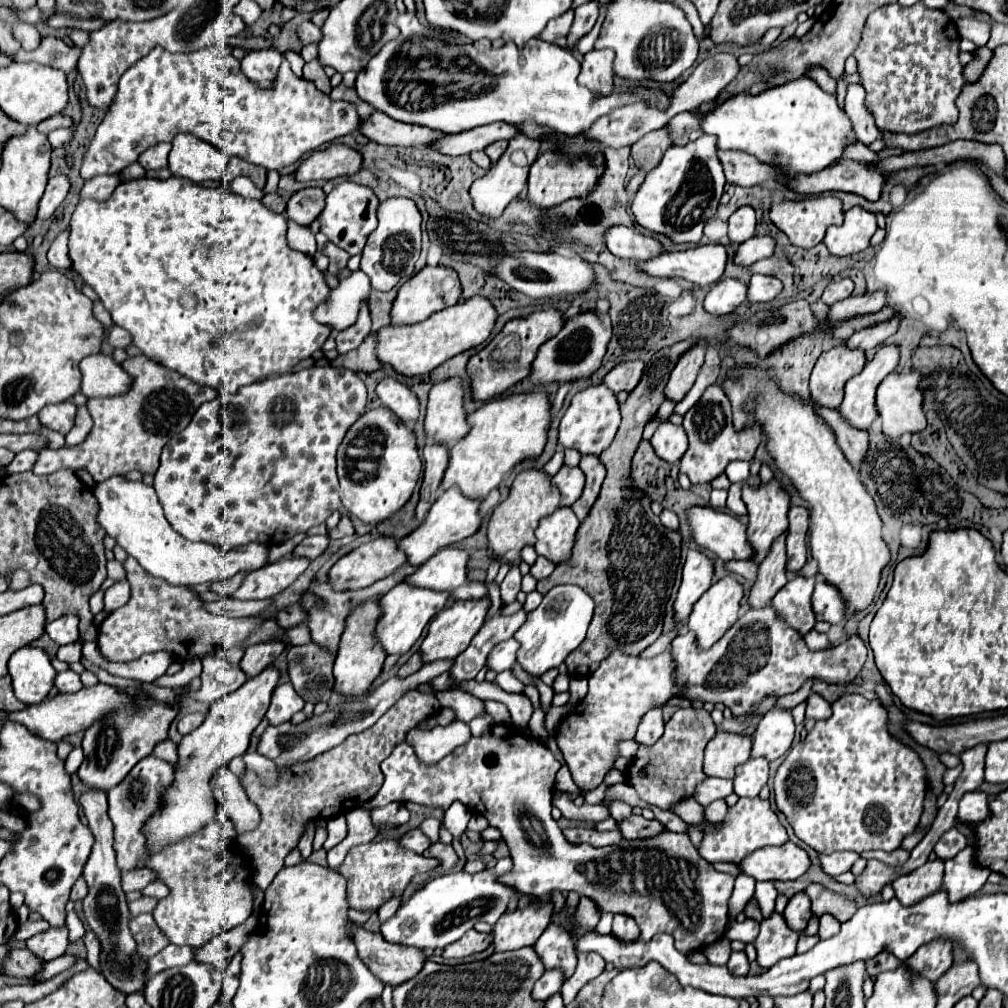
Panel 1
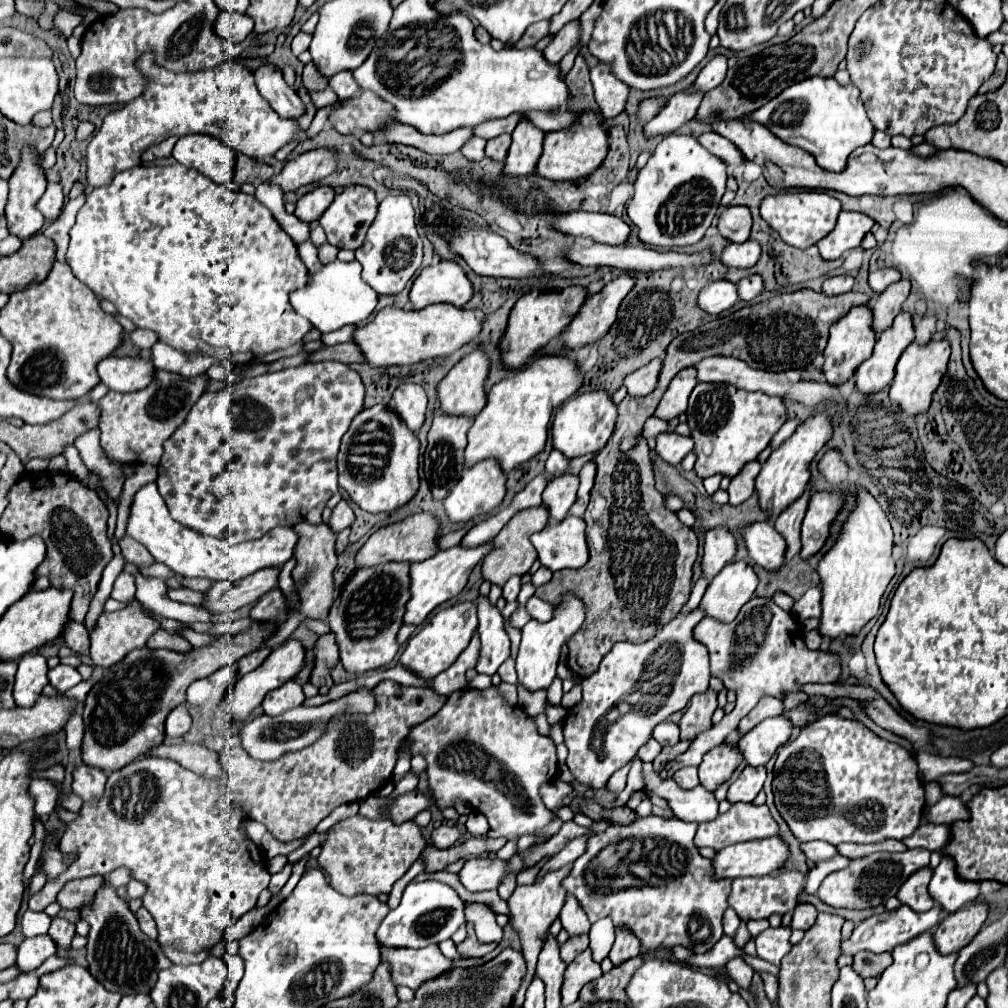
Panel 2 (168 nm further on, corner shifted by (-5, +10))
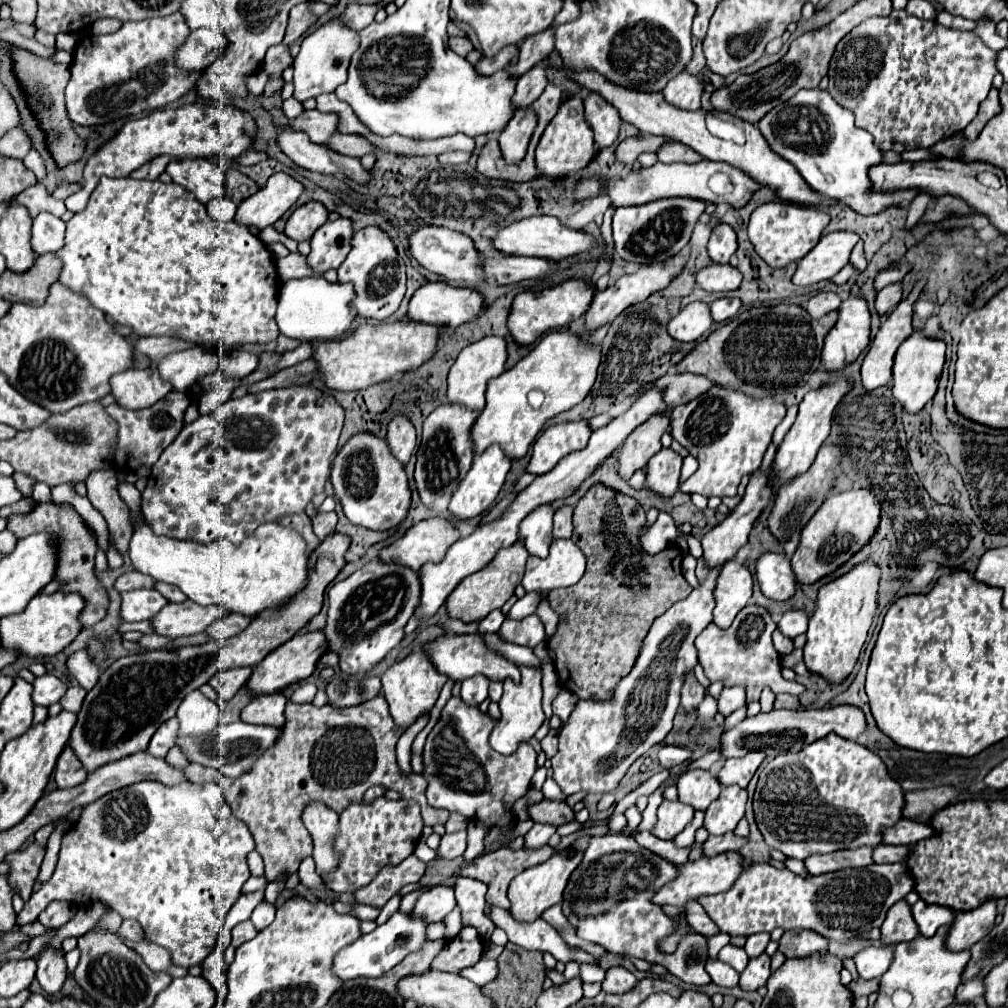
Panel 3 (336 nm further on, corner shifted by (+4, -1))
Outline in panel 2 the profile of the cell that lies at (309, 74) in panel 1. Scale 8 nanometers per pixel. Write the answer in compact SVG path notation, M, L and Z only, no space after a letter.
M311 61L305 64L303 68L303 82L305 82L307 90L323 90L327 86L329 78L319 76L319 70L317 70L315 64Z

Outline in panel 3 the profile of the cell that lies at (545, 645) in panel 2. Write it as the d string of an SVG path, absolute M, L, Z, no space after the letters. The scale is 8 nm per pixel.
M520 665L522 671L522 681L516 685L510 679L504 681L504 695L500 699L500 719L494 725L490 733L490 747L498 751L500 755L512 755L522 743L528 743L534 733L540 729L544 723L544 713L542 713L542 673L538 669L530 669Z

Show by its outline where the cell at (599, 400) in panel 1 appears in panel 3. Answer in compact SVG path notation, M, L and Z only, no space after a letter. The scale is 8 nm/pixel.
M572 421L548 427L536 439L526 471L534 475L544 475L552 471L552 467L556 467L556 463L564 455L586 447L590 435L592 431L588 427L588 421Z

